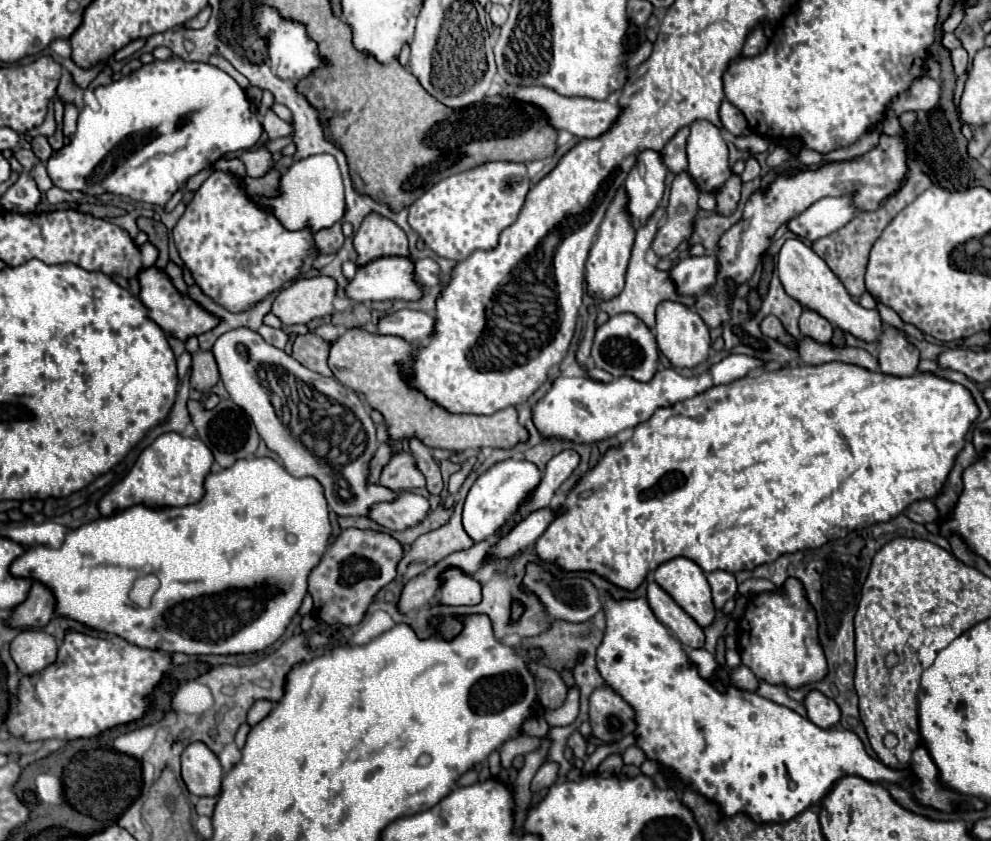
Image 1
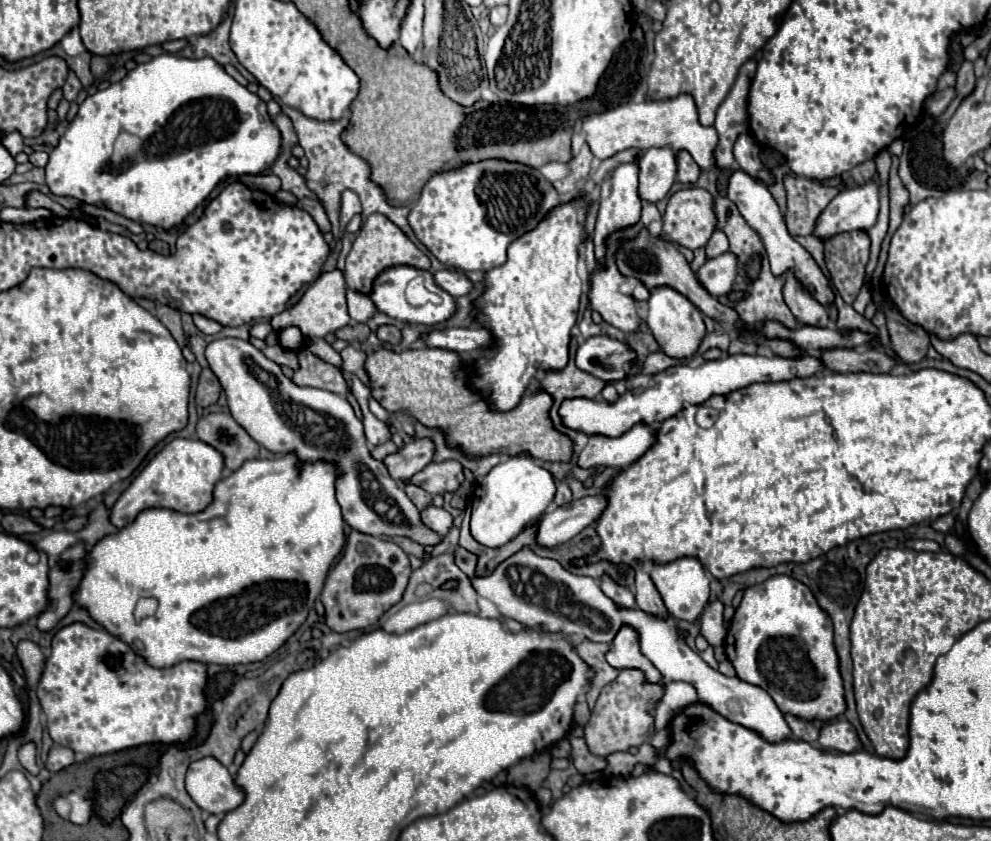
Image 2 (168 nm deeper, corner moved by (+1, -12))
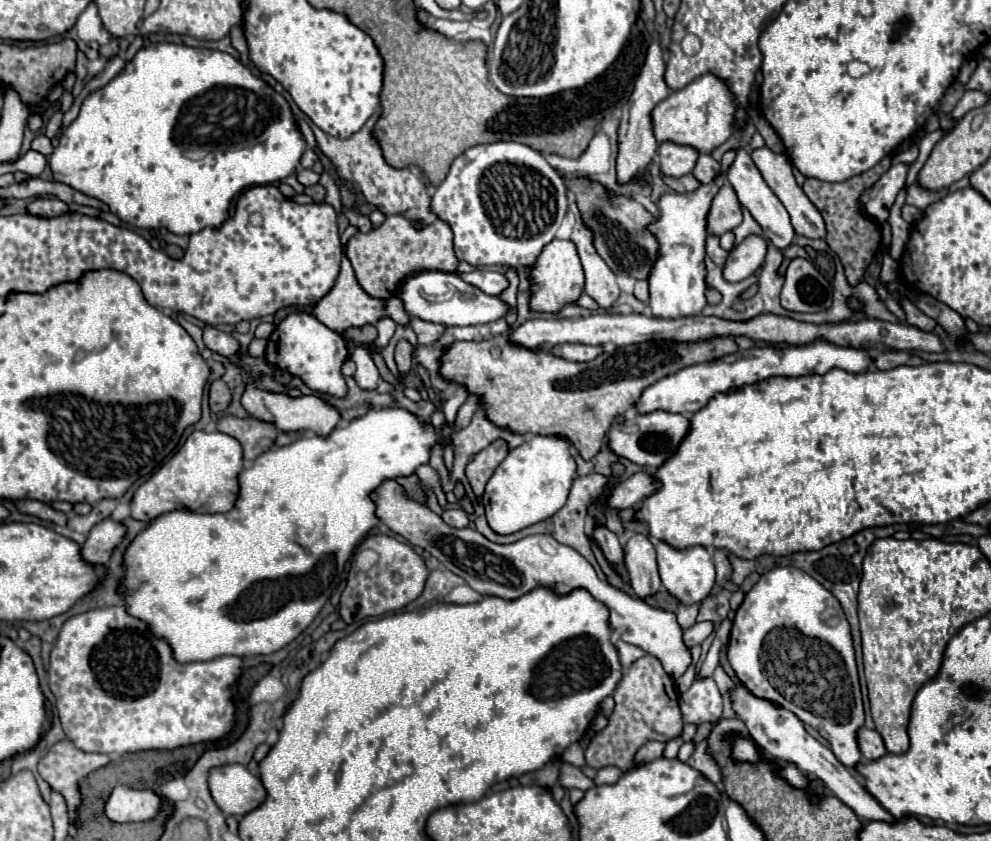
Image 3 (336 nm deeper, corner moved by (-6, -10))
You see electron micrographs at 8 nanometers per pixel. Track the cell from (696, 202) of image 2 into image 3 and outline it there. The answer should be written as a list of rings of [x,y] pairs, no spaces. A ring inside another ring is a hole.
[[[725,181],[723,187],[719,189],[713,205],[711,205],[707,229],[715,235],[723,235],[725,231],[735,229],[743,221],[743,211],[741,209],[743,207],[741,207],[733,187]]]

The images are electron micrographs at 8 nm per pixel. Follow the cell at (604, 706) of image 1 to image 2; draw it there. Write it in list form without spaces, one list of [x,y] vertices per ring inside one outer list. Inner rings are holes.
[[[620,671],[618,677],[608,683],[592,709],[590,721],[584,727],[588,749],[604,757],[614,751],[628,751],[632,747],[640,747],[650,739],[650,727],[654,733],[654,717],[648,713],[648,709],[654,709],[654,701],[662,699],[664,687],[662,685],[648,685],[644,681],[644,675],[640,671]]]

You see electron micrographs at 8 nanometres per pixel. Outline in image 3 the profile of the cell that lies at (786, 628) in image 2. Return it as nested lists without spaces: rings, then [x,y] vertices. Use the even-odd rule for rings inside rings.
[[[773,567],[771,571],[761,575],[761,579],[751,587],[735,613],[727,659],[741,685],[749,689],[749,693],[759,699],[767,699],[781,705],[783,709],[795,713],[801,723],[817,729],[821,737],[829,741],[833,755],[847,769],[855,769],[863,761],[859,745],[855,745],[855,735],[865,723],[865,713],[851,627],[835,595],[827,591],[819,581],[795,567]]]

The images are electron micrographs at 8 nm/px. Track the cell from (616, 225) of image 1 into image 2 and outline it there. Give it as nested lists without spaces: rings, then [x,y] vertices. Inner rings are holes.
[[[634,163],[618,165],[604,181],[602,181],[602,195],[600,195],[600,211],[594,229],[594,253],[598,269],[606,267],[606,239],[626,227],[632,227],[640,221],[640,197],[638,197],[638,167]]]

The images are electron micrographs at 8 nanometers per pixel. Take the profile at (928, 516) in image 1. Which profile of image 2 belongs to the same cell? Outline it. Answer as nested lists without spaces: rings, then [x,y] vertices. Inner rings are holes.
[[[952,513],[942,515],[942,517],[938,517],[938,519],[934,519],[934,521],[930,523],[930,527],[936,529],[936,531],[940,531],[940,533],[948,533],[948,531],[952,529],[952,525],[954,525],[954,515],[952,515]]]

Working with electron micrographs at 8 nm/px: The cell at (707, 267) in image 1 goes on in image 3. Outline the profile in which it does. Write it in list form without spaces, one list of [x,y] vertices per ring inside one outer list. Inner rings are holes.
[[[749,235],[731,253],[723,269],[723,277],[731,283],[743,281],[753,275],[765,261],[769,241],[763,235]]]

